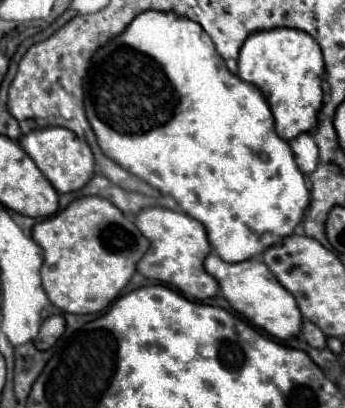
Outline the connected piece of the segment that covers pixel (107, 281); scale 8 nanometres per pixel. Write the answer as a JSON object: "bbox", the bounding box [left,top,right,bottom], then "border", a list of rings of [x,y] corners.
{"bbox":[32,197,148,315],"border":[[[82,197],[72,201],[58,215],[36,223],[32,229],[32,237],[44,249],[42,285],[48,299],[64,313],[76,315],[100,313],[102,309],[106,309],[126,287],[126,283],[136,271],[136,263],[148,249],[148,239],[136,229],[136,225],[124,213],[120,213],[120,209],[116,209],[108,199],[102,197]]]}

